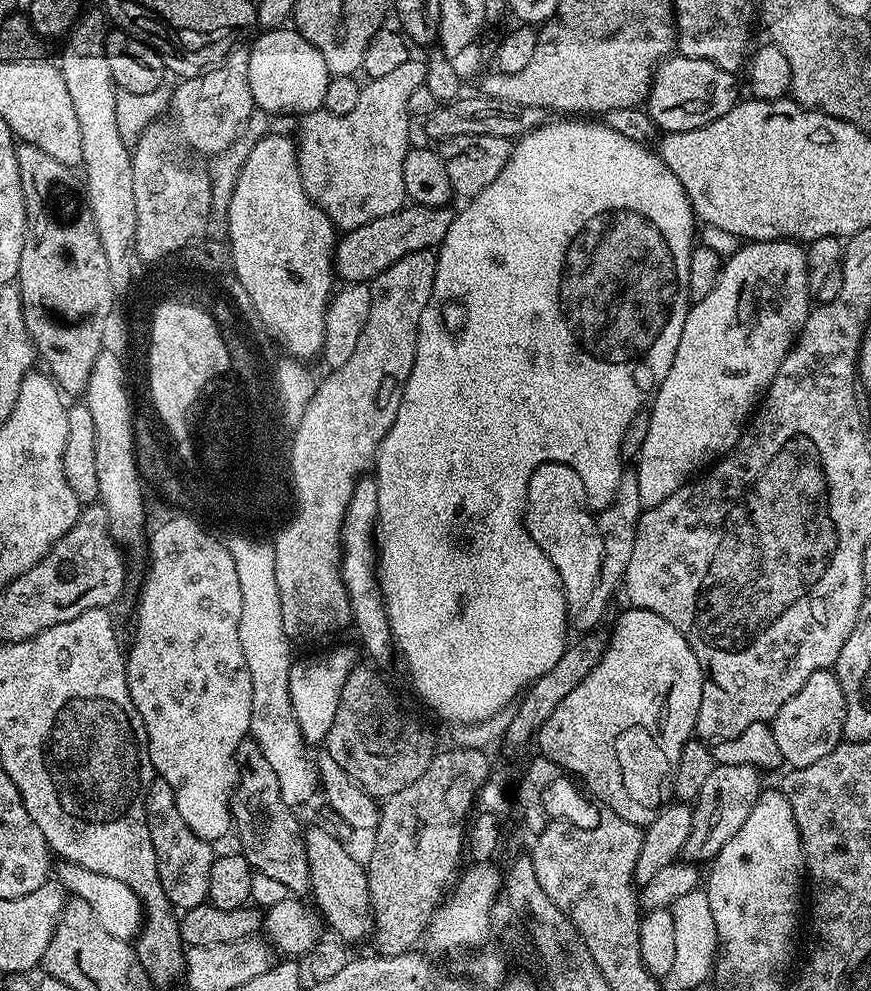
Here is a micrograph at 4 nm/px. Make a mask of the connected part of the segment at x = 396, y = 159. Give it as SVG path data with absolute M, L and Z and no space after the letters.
M410 58L385 77L365 81L360 89L358 103L344 115L332 115L323 108L309 112L299 119L296 133L296 164L307 196L331 218L341 231L357 229L375 218L396 213L405 205L403 163L411 147L409 110L414 90L423 87L428 63L425 59Z

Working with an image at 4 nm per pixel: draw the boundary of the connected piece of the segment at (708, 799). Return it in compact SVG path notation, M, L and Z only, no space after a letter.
M717 764L710 774L706 786L702 786L702 794L695 801L692 813L692 829L690 838L686 838L682 856L688 862L711 862L714 857L742 830L742 822L750 818L750 810L760 800L762 785L760 785L761 769L750 766L726 766Z

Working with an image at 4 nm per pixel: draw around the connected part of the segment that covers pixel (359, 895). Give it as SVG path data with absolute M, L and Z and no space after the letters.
M308 828L304 833L306 858L308 859L308 882L310 896L316 899L315 907L323 923L332 927L331 935L356 944L373 935L372 899L368 893L368 873L365 865L360 864L344 849L344 844L336 840L332 832L324 828Z

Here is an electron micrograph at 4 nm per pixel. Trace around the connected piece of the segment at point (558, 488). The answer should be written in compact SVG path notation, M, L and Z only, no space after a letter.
M550 462L549 464L539 464L536 467L526 490L524 522L532 541L544 551L546 558L550 558L550 562L558 570L558 578L564 587L569 625L589 624L592 627L589 629L599 629L596 627L599 626L600 619L604 616L604 607L608 604L607 598L604 597L606 579L602 574L604 558L602 534L597 517L589 509L586 486L580 475L569 464Z

